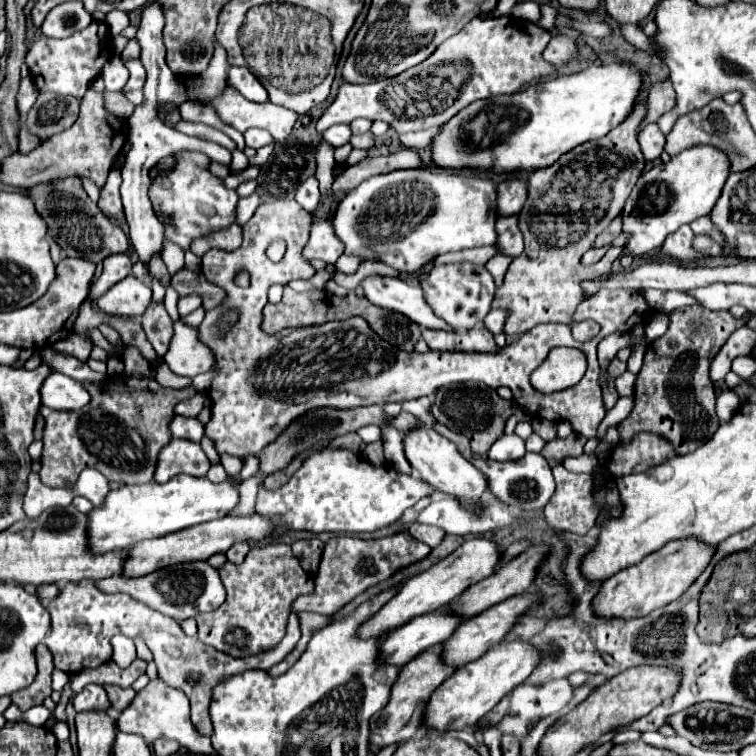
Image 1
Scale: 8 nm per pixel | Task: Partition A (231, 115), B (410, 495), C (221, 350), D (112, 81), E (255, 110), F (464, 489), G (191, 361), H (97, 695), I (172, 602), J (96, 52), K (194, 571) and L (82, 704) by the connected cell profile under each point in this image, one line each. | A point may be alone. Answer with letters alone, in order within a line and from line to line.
A E
B
C
D
F
G
H L
I K
J

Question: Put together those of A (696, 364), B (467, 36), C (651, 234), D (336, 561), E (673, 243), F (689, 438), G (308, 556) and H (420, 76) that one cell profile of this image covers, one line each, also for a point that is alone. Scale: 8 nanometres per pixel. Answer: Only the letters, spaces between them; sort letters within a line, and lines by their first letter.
A F
B H
C
D
E
G

